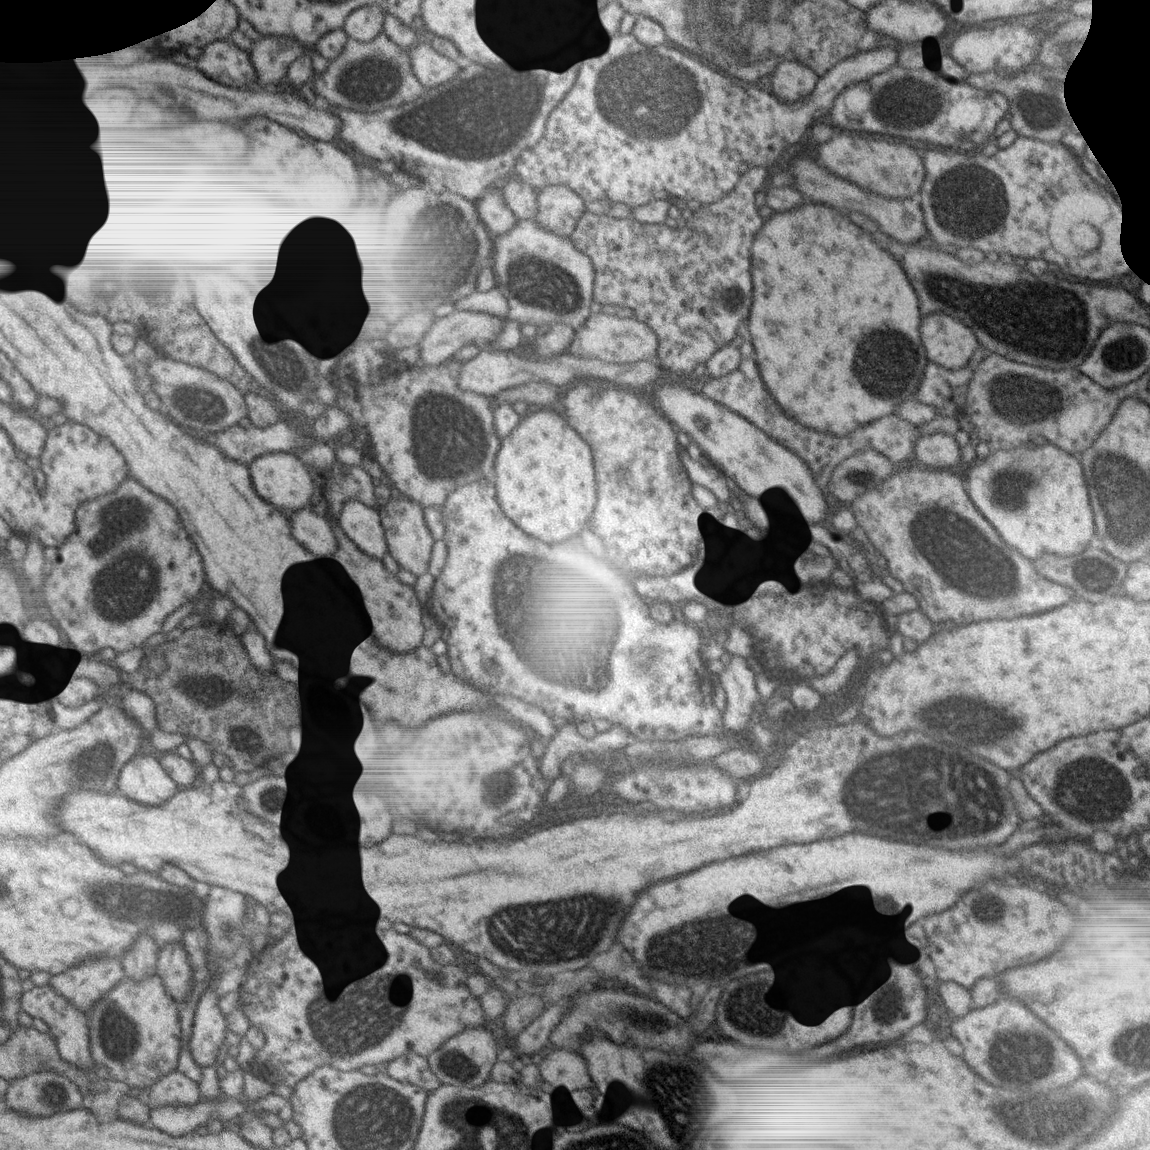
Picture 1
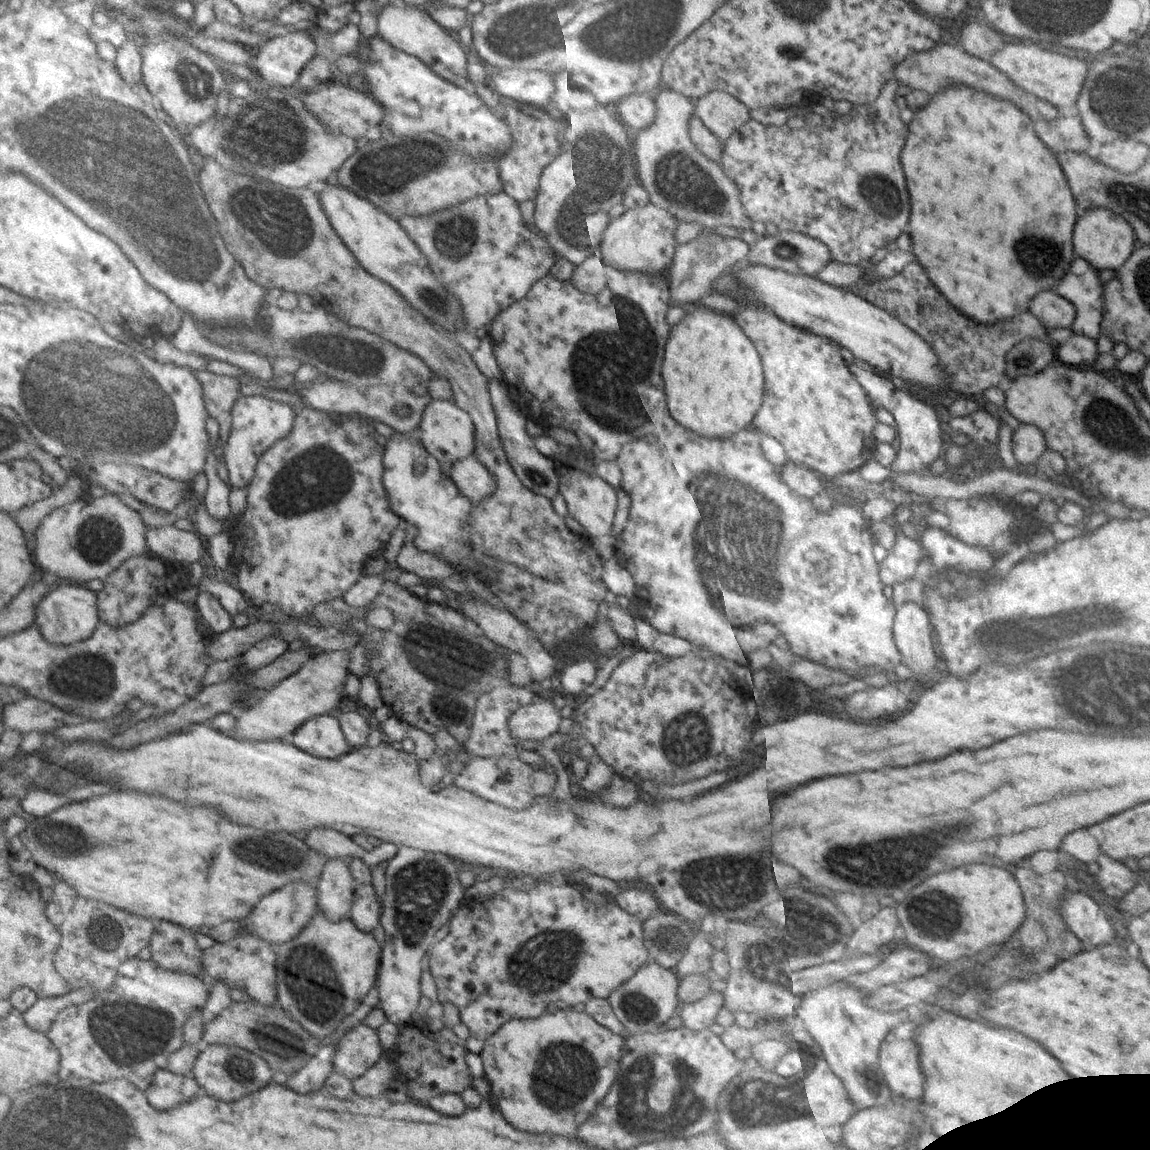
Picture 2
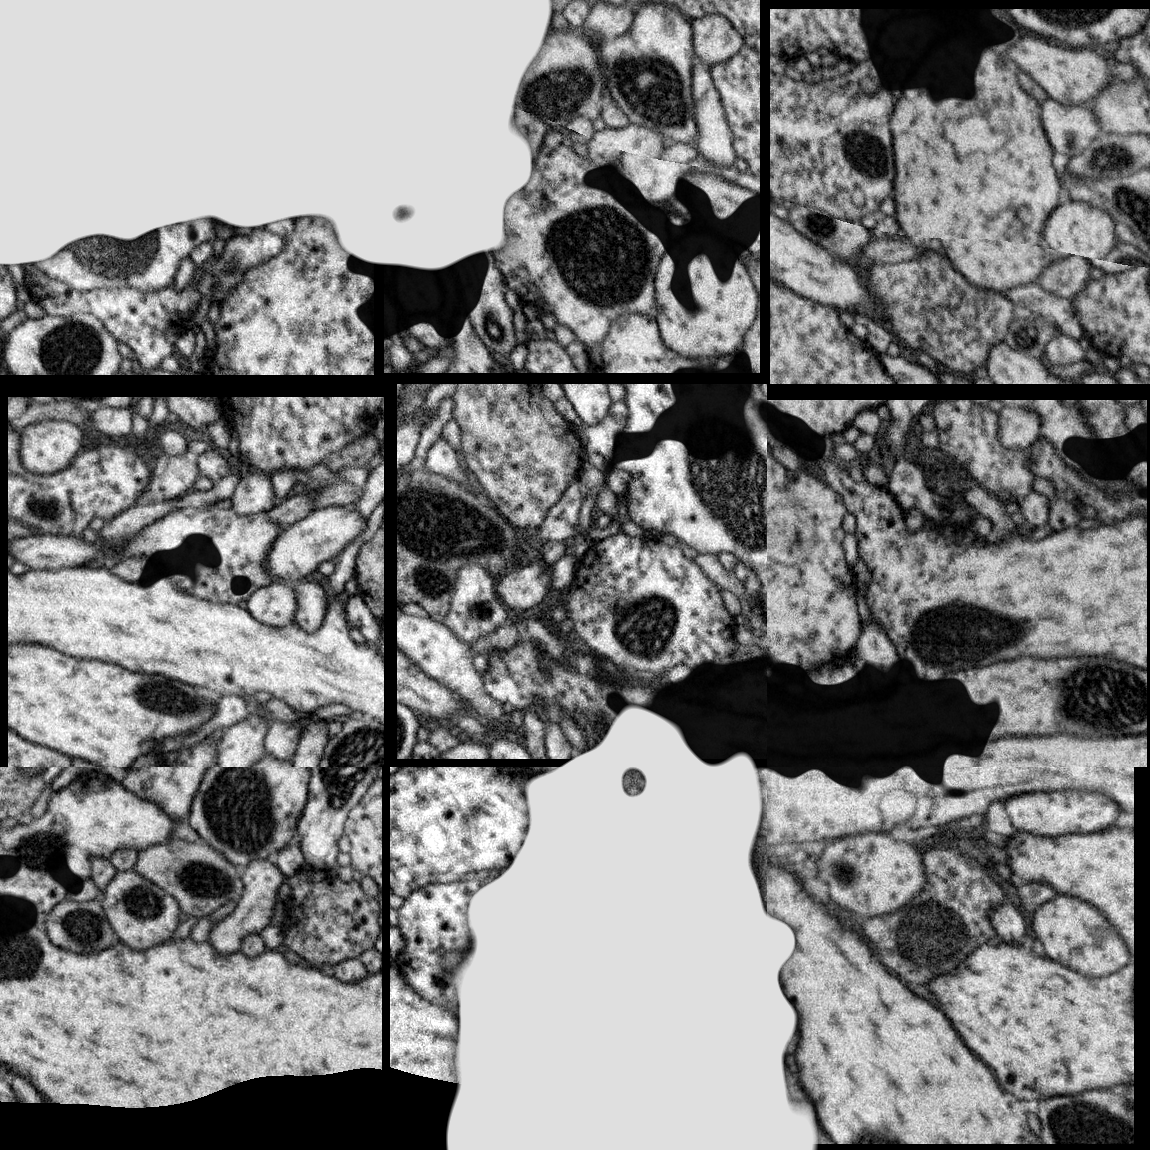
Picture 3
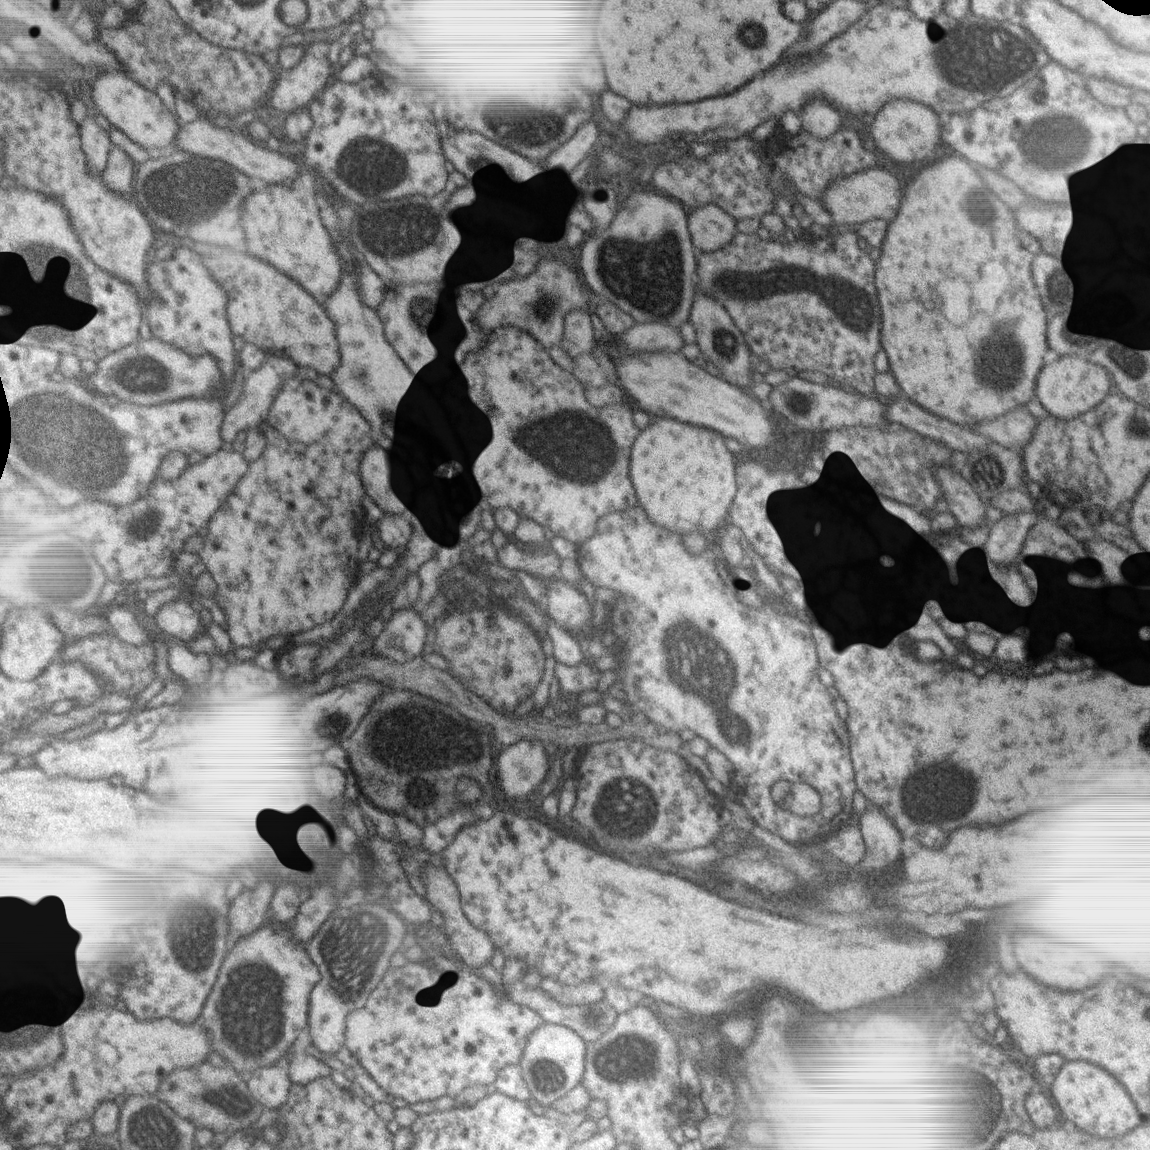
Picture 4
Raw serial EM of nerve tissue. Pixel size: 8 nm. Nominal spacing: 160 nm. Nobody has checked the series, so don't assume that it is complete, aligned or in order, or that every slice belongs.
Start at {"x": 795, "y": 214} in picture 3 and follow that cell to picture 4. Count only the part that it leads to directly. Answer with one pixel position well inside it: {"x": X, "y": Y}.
{"x": 810, "y": 406}

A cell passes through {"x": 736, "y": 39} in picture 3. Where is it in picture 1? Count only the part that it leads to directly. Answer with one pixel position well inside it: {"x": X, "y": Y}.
{"x": 560, "y": 207}

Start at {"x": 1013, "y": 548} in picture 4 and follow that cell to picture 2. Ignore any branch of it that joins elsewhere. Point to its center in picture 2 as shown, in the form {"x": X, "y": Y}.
{"x": 1029, "y": 444}

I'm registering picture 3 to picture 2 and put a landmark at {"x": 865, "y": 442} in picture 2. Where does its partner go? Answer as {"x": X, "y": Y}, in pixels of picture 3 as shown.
{"x": 847, "y": 419}

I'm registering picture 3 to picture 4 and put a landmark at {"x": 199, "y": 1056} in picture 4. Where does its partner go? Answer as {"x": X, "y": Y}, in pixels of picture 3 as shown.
{"x": 193, "y": 834}

